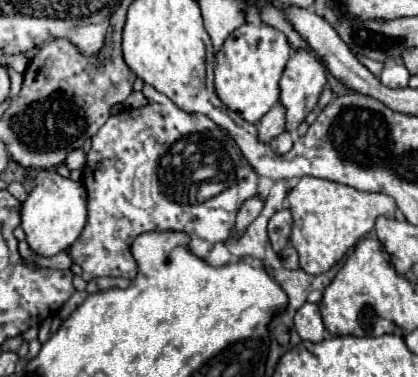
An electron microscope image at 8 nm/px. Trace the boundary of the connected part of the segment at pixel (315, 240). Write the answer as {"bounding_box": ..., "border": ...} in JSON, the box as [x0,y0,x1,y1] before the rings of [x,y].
{"bounding_box":[288,176,396,274],"border":[[[302,176],[300,182],[288,192],[288,208],[294,220],[290,244],[300,256],[300,268],[308,274],[322,274],[328,272],[348,248],[352,248],[374,228],[374,222],[380,214],[394,218],[396,206],[390,196],[380,192],[360,192],[338,182]]]}

